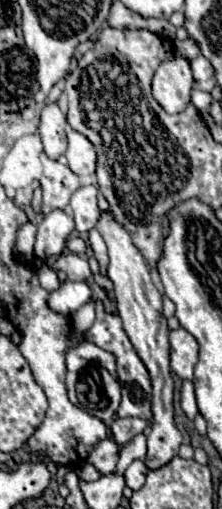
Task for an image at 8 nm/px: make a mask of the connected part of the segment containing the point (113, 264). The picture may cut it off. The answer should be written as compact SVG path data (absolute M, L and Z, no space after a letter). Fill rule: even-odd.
M101 212L101 218L97 222L97 230L101 232L107 248L109 248L109 266L107 276L115 284L115 298L117 298L117 310L123 320L123 330L127 332L131 344L135 346L139 358L143 360L149 376L151 376L151 388L153 388L153 420L151 420L151 434L147 436L147 456L145 466L149 470L157 470L171 462L181 446L181 432L177 430L173 422L173 378L171 378L171 366L169 366L169 328L167 320L161 310L161 292L155 288L149 272L149 264L145 262L143 254L133 244L129 232L115 222L113 212Z

